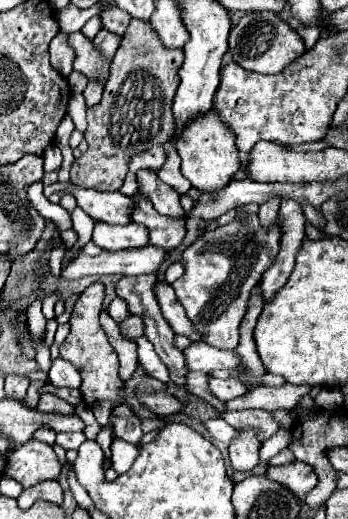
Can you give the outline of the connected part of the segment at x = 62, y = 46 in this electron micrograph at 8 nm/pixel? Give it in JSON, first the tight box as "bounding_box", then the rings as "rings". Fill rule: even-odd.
{"bounding_box":[50,32,74,76],"rings":[[[58,32],[56,38],[50,42],[50,64],[62,76],[68,76],[72,72],[72,60],[74,60],[74,50],[68,46],[66,34]]]}

